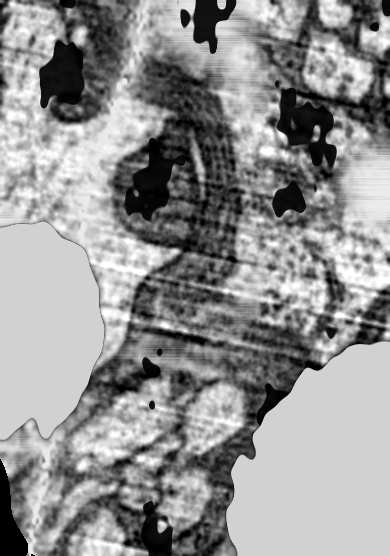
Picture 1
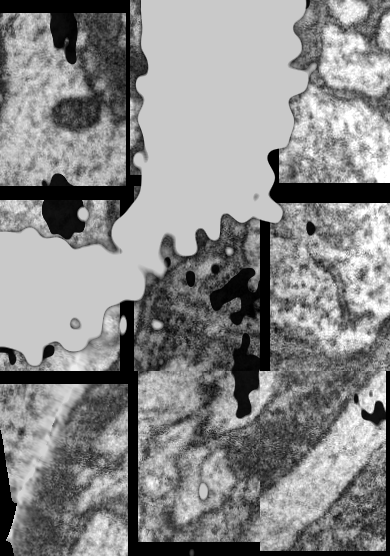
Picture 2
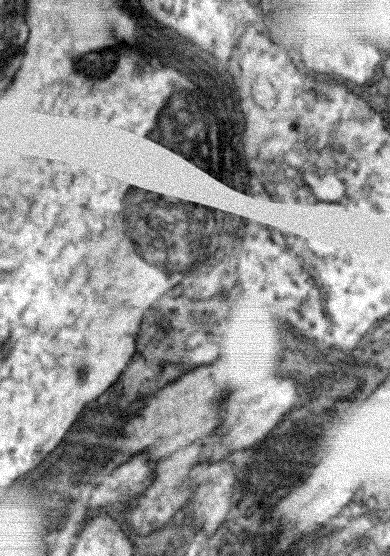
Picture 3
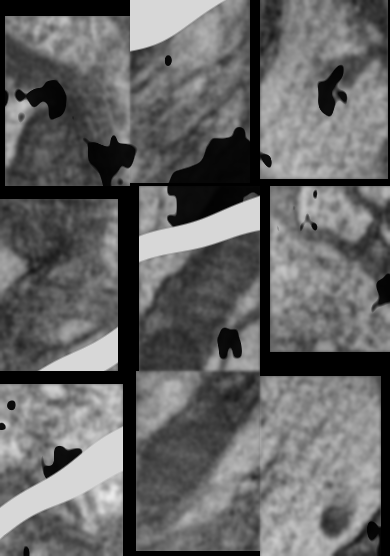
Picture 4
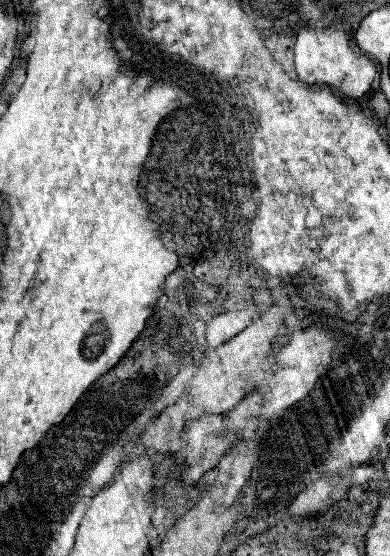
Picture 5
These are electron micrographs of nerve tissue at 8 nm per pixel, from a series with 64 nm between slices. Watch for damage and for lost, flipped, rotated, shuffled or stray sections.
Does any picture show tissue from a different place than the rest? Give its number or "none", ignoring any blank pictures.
none

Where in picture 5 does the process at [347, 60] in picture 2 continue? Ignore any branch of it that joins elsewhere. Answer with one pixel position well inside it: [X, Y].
[323, 57]

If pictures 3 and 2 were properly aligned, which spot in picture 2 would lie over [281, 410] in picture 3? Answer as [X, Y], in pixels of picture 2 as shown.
[283, 384]

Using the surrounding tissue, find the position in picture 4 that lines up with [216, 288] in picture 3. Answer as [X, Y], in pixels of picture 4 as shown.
[73, 275]

